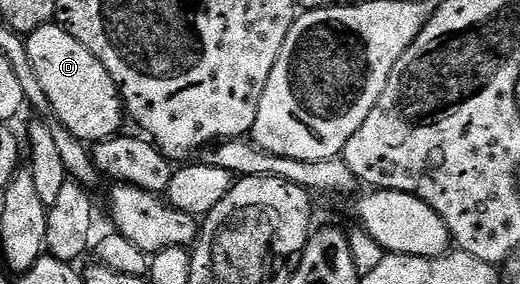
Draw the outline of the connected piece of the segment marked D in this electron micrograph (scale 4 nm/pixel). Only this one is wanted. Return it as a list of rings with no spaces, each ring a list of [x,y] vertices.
[[[53,22],[27,33],[26,43],[30,63],[42,82],[42,89],[46,90],[54,114],[73,134],[85,142],[97,142],[109,140],[121,131],[120,123],[126,120],[126,109],[120,90],[106,66],[102,66],[78,38]]]

